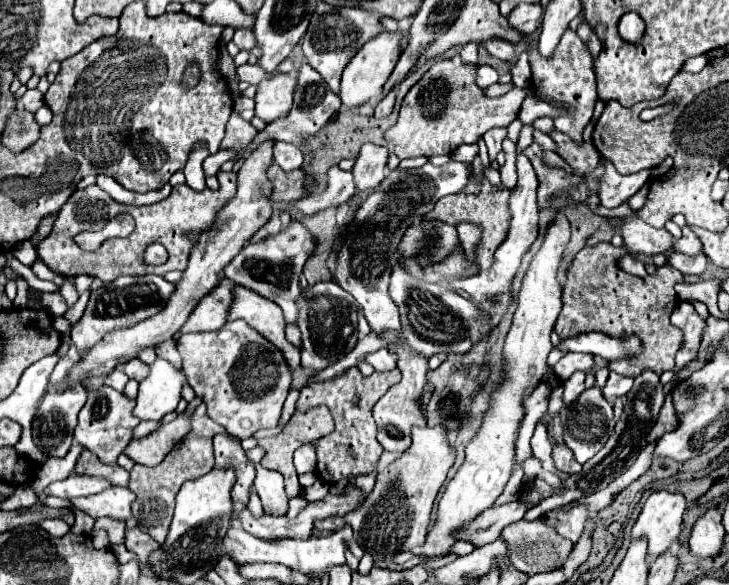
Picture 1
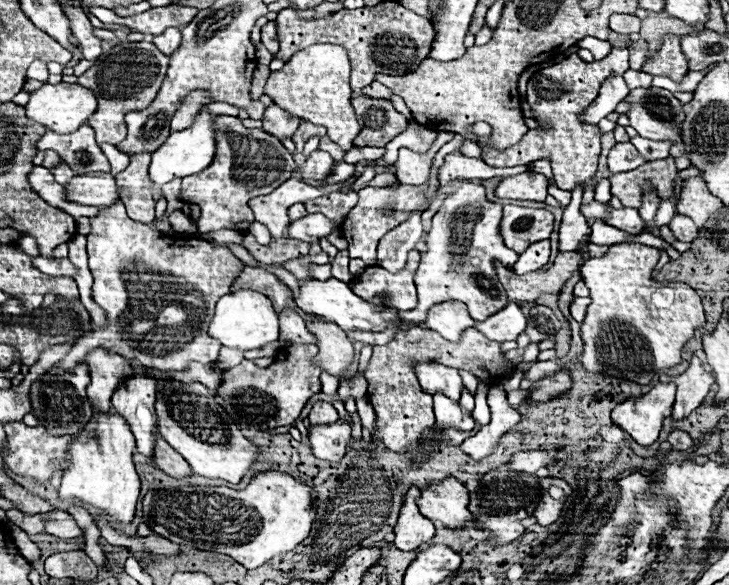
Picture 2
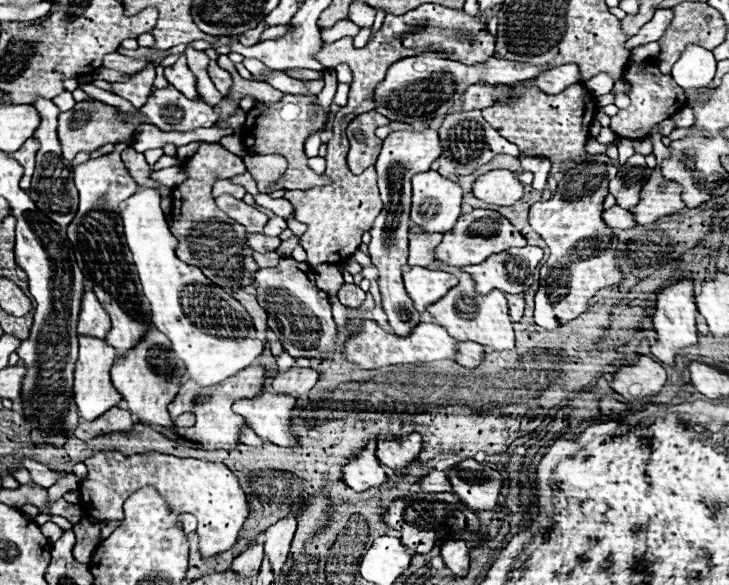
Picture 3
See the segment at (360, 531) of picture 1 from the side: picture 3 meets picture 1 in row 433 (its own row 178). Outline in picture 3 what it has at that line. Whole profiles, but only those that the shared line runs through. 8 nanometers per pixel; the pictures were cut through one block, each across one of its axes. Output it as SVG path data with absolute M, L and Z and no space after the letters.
M430 170L412 178L412 190L412 222L422 226L426 234L452 232L462 216L462 188Z

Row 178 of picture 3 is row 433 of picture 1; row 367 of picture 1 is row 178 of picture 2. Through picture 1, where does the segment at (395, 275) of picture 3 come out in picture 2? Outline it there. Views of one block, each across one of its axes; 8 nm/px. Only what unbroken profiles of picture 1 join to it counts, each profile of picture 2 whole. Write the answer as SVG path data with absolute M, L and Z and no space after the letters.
M440 132L438 138L430 144L430 150L428 152L414 152L410 148L400 148L400 156L394 164L396 168L396 178L400 180L400 184L412 184L412 186L418 186L418 184L424 184L430 176L430 168L432 168L432 160L434 160L434 154L440 150L442 144L450 142L454 138L454 134L450 132Z

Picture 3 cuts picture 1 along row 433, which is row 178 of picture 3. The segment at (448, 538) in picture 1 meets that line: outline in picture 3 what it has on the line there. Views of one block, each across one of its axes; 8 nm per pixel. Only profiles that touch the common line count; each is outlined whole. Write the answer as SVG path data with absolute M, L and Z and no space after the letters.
M492 170L482 174L474 182L474 196L498 204L498 206L512 206L524 196L524 186L518 176L510 170Z

